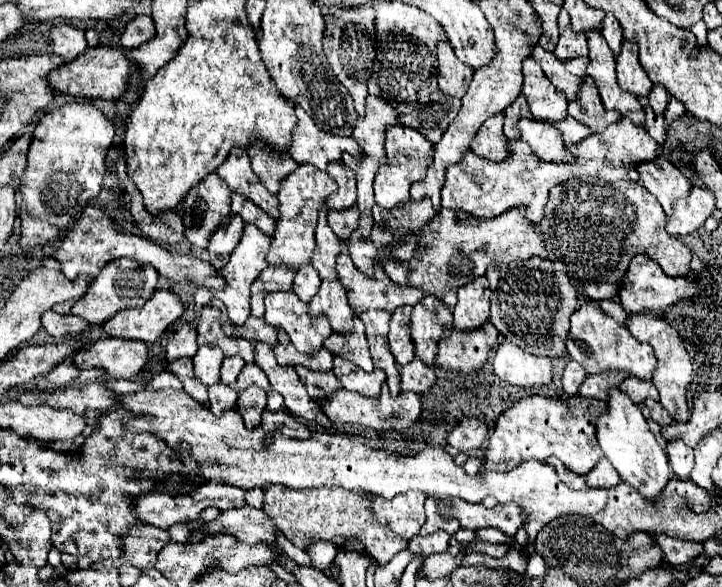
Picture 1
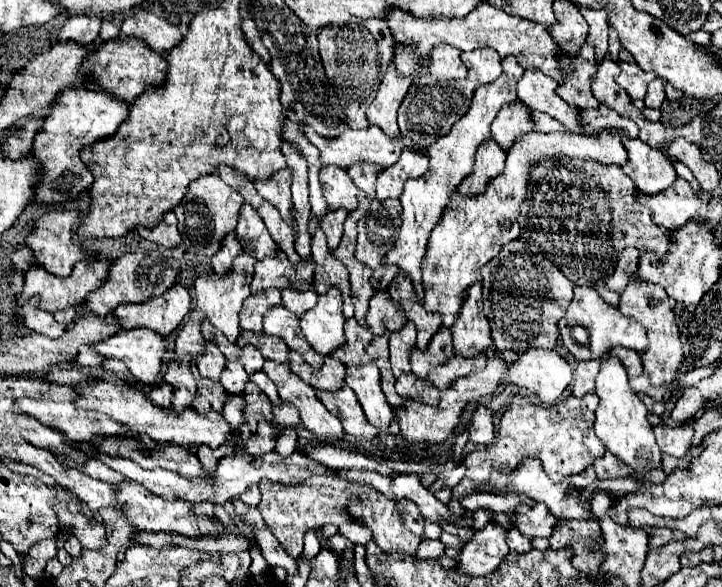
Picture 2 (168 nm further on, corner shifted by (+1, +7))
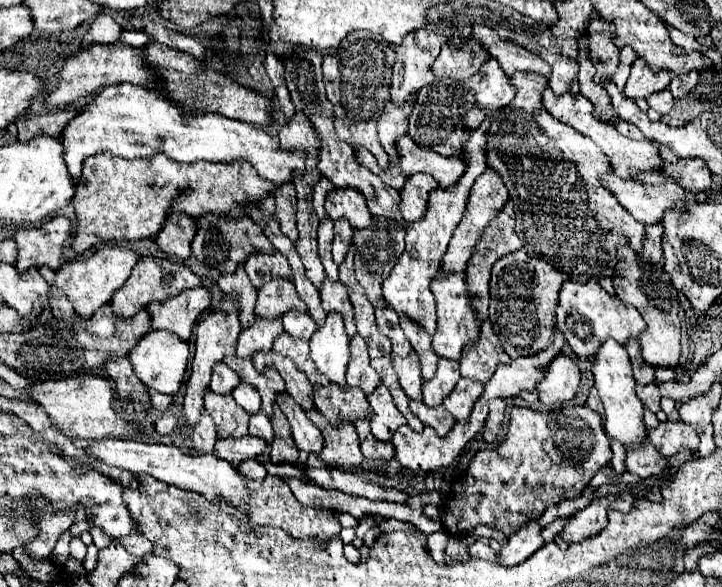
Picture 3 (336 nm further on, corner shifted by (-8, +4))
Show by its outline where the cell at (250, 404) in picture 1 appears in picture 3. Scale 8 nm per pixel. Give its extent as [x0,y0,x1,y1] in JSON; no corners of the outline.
[271,427,299,463]

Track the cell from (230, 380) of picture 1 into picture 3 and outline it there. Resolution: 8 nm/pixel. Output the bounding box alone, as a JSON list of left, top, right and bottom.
[233,383,261,415]

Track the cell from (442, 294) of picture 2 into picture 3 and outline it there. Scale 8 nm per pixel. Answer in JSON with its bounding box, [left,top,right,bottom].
[431,271,479,361]

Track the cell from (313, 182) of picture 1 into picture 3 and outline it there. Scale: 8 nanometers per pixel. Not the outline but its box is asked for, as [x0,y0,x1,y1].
[255,279,305,319]

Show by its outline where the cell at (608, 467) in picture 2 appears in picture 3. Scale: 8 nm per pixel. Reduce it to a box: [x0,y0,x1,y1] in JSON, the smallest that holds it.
[625,439,667,479]

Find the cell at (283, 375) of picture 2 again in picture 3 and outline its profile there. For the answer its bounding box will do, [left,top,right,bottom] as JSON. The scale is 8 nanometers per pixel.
[307,409,365,471]

